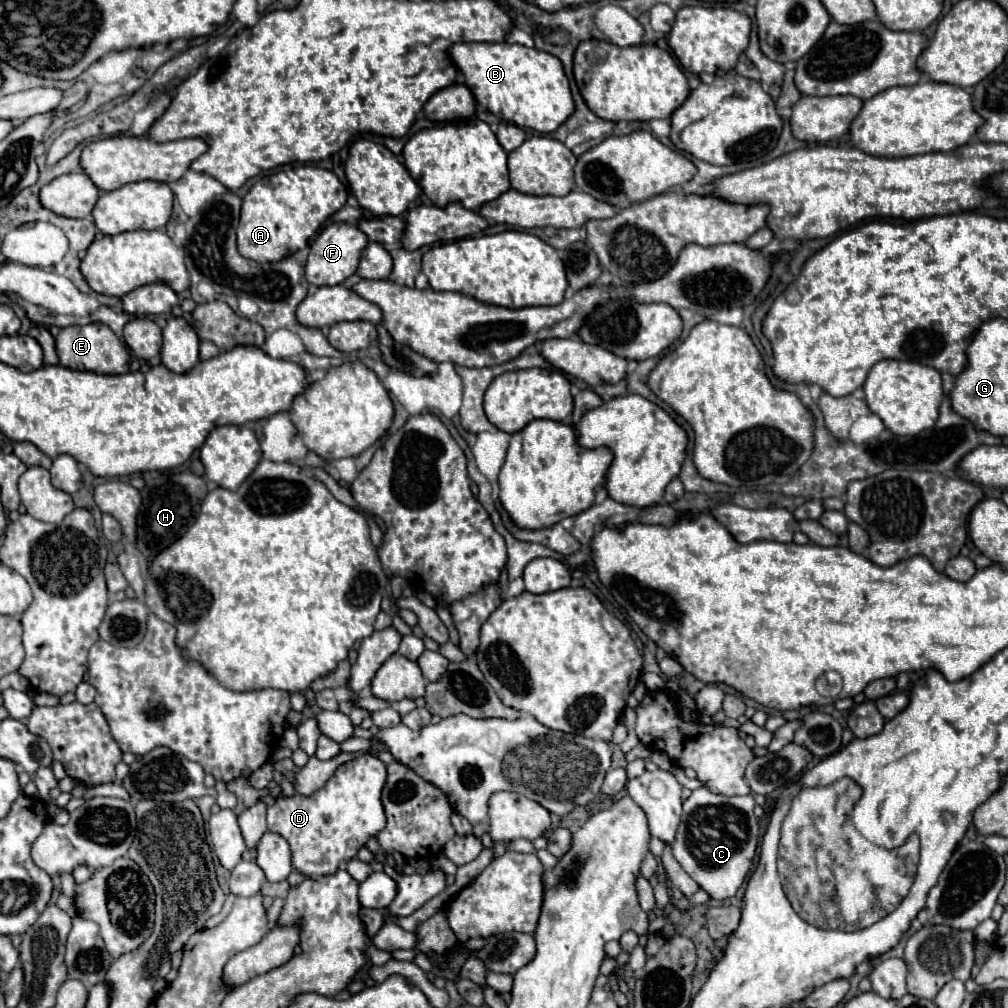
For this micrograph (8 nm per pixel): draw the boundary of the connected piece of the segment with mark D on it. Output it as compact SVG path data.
M362 754L334 772L334 776L312 796L280 796L274 806L268 806L268 830L284 836L292 850L292 864L304 876L316 878L336 872L342 862L356 858L368 838L376 836L386 826L382 810L382 786L386 782L386 764Z

